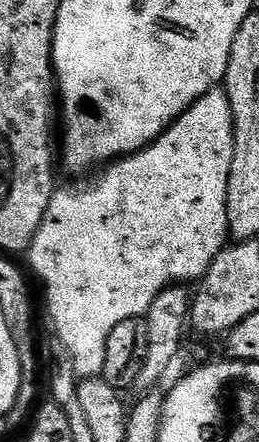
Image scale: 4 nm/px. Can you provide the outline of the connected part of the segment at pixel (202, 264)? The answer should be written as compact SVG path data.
M209 90L204 93L202 99L186 109L159 140L154 140L147 148L135 154L125 155L119 162L113 163L109 167L113 168L93 188L88 188L85 192L53 192L48 213L44 216L38 234L32 239L32 245L27 248L26 257L28 256L29 262L32 263L33 270L40 275L41 282L48 287L48 308L56 312L56 336L60 339L59 347L68 353L68 359L72 361L77 377L103 377L106 342L110 338L110 330L114 330L118 322L143 317L162 289L188 282L184 280L199 281L208 273L208 268L216 260L217 254L224 251L229 239L228 188L235 150L235 117L232 115L232 107L228 104L228 93L224 90Z

